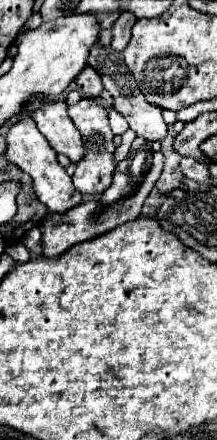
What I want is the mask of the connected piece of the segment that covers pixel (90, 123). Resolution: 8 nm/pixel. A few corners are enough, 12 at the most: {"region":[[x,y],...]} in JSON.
{"region":[[94,98],[68,106],[84,140],[74,172],[82,194],[100,196],[112,182],[108,112]]}

